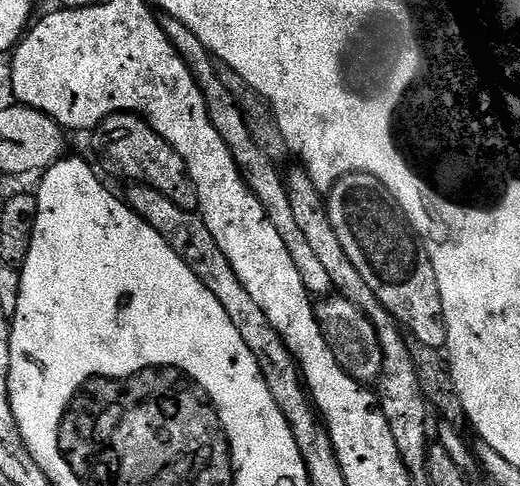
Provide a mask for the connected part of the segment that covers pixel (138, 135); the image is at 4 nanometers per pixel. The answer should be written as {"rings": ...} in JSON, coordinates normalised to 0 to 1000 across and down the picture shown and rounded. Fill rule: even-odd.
{"rings":[[[223,230],[188,257],[173,286],[192,327],[190,344],[200,344],[212,360],[254,379],[288,383],[304,391],[304,399],[319,399],[335,424],[350,424],[350,432],[360,436],[383,430],[381,391],[373,383],[373,366],[365,366],[365,350],[358,350],[358,333],[350,333],[346,319],[279,251],[275,239]]]}

